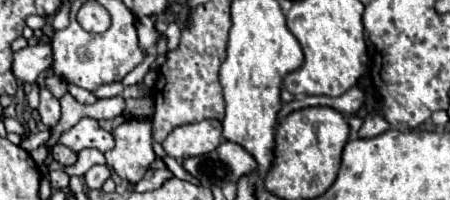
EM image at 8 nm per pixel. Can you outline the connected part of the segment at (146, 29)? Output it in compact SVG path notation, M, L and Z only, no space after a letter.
M147 16L147 18L139 18L139 22L137 22L137 32L139 32L139 44L141 44L143 50L155 46L159 34L157 34L157 28L155 28L153 18L149 18L149 16Z

